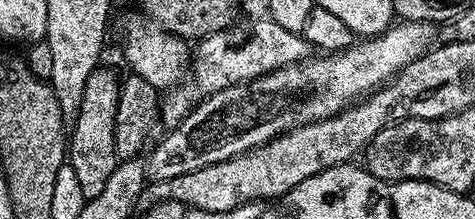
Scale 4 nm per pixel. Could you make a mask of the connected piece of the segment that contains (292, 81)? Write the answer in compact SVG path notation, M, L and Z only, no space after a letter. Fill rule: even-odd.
M423 20L397 22L390 26L388 30L381 33L381 35L365 38L360 42L354 42L344 51L318 55L318 60L313 60L314 58L306 58L302 60L300 64L292 64L286 68L280 68L266 76L260 76L254 80L248 80L246 84L227 86L227 90L219 90L215 94L211 94L208 98L202 100L201 103L196 104L196 106L192 108L186 123L180 124L177 128L168 129L168 131L164 133L166 136L154 146L153 153L151 153L150 156L147 156L148 179L150 181L155 181L166 180L167 178L179 178L179 174L191 174L191 170L203 170L203 166L215 166L217 162L227 162L229 158L235 158L252 148L258 148L264 144L270 144L276 136L281 136L284 132L289 132L293 128L298 128L299 126L310 124L311 122L319 122L323 118L331 118L335 114L339 114L345 108L349 108L359 100L364 100L365 97L371 95L372 92L376 92L377 89L384 87L389 81L393 80L394 77L397 77L409 63L415 62L416 59L420 58L420 56L424 55L429 49L433 48L435 44L435 40L433 40L433 28L434 25L432 23Z

